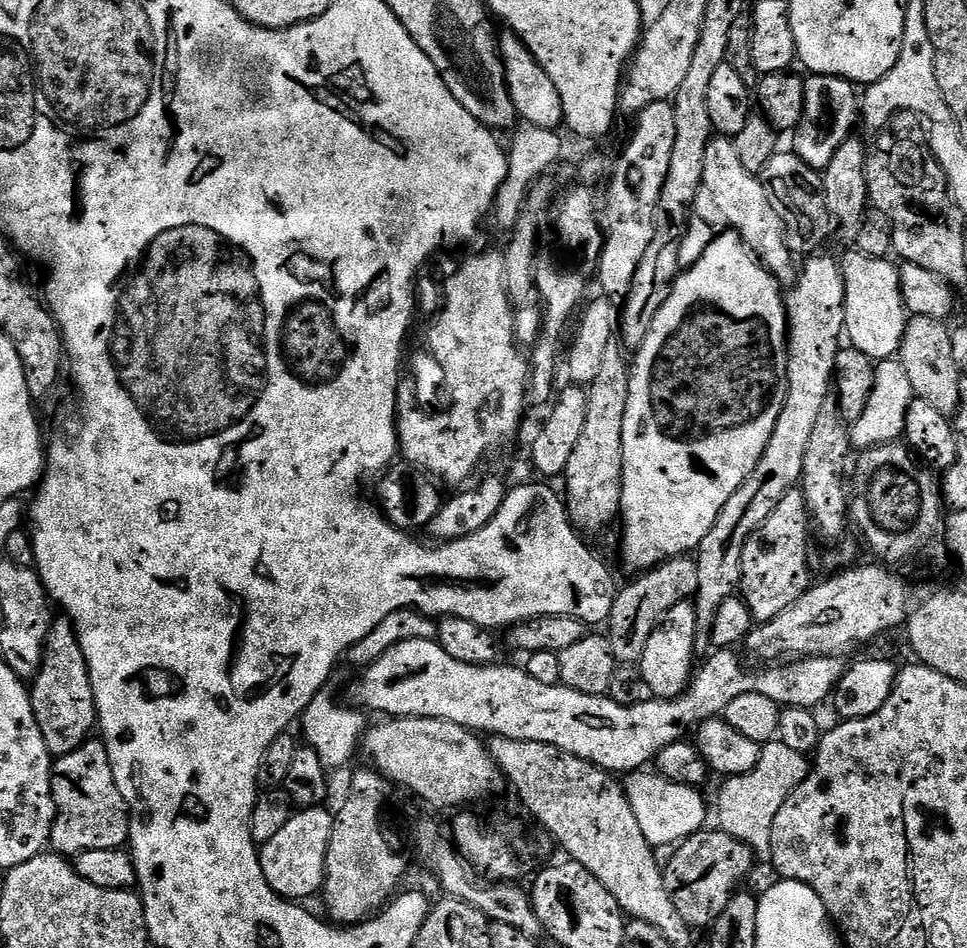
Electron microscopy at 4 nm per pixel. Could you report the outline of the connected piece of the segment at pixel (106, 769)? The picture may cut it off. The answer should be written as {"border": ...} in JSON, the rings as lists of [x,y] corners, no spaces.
{"border":[[[89,738],[85,744],[78,746],[78,750],[65,756],[55,757],[52,766],[52,797],[56,807],[56,821],[52,827],[51,851],[65,858],[75,858],[86,850],[124,848],[129,843],[134,824],[131,819],[128,821],[130,809],[118,790],[118,782],[114,782],[110,754],[106,750],[103,739]]]}

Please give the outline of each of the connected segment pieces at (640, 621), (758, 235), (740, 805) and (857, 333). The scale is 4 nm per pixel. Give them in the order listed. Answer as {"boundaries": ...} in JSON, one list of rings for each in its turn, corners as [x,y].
{"boundaries":[[[[691,555],[675,556],[665,564],[650,568],[647,572],[632,578],[625,588],[623,585],[616,593],[616,601],[606,621],[606,635],[610,642],[610,650],[614,650],[616,663],[639,665],[640,659],[644,657],[646,642],[650,642],[650,634],[654,634],[654,630],[660,627],[662,618],[666,618],[666,614],[670,610],[674,610],[674,606],[678,606],[678,602],[692,600],[697,590],[698,566]]],[[[714,138],[708,143],[703,191],[708,192],[717,203],[718,210],[722,210],[724,224],[740,233],[745,244],[775,280],[784,286],[794,285],[798,277],[798,264],[792,261],[792,252],[784,241],[786,229],[782,218],[778,218],[778,210],[774,210],[759,175],[742,166],[742,158],[738,158],[738,150],[731,139]]],[[[768,742],[760,749],[760,757],[750,770],[741,776],[729,776],[720,788],[719,831],[738,838],[750,846],[757,857],[768,858],[772,854],[772,827],[778,810],[790,798],[790,794],[807,778],[810,760],[805,753],[790,750],[779,742]]],[[[853,251],[853,256],[843,257],[842,260],[842,271],[844,273],[844,289],[848,292],[844,299],[844,330],[846,333],[846,340],[851,347],[862,350],[862,354],[866,354],[874,362],[881,360],[891,360],[899,353],[900,343],[904,337],[904,326],[906,323],[906,309],[904,306],[904,299],[900,293],[900,270],[899,267],[894,263],[891,264],[891,259],[885,258],[882,260],[873,260],[871,256],[863,256],[860,251]]]]}

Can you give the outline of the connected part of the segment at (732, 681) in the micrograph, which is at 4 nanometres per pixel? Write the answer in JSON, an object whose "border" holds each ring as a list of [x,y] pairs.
{"border":[[[410,640],[400,641],[396,645],[391,646],[390,650],[386,650],[384,654],[373,664],[365,667],[362,674],[364,677],[357,682],[352,688],[353,705],[359,706],[361,709],[367,710],[369,708],[372,712],[381,712],[381,717],[384,718],[403,718],[405,716],[421,716],[422,718],[438,718],[446,722],[454,722],[463,728],[469,728],[470,731],[477,734],[485,734],[489,737],[504,736],[508,740],[529,740],[530,742],[542,742],[554,746],[563,752],[574,754],[583,760],[589,760],[591,764],[596,764],[598,767],[603,768],[604,771],[613,774],[629,774],[637,770],[643,769],[645,766],[651,765],[655,761],[659,752],[670,746],[671,743],[678,743],[683,741],[688,736],[687,732],[699,729],[700,725],[705,721],[723,717],[726,706],[730,706],[730,702],[734,702],[734,698],[738,698],[742,694],[762,694],[766,698],[770,698],[774,703],[781,706],[790,708],[811,708],[815,709],[816,704],[820,704],[824,699],[831,697],[836,691],[836,684],[844,677],[846,671],[846,664],[843,664],[843,659],[840,656],[805,656],[803,658],[792,658],[787,663],[780,662],[775,666],[768,666],[765,672],[747,672],[744,669],[742,661],[736,657],[737,653],[731,648],[721,648],[713,651],[707,657],[708,661],[704,665],[699,665],[698,671],[692,678],[689,688],[681,696],[677,696],[675,700],[661,700],[653,698],[650,702],[642,702],[642,706],[622,706],[618,702],[608,699],[607,696],[591,696],[590,694],[582,694],[573,688],[566,688],[563,686],[542,686],[542,682],[534,682],[534,678],[530,678],[527,671],[523,667],[511,668],[508,664],[497,662],[495,664],[471,664],[470,662],[462,662],[458,658],[454,658],[446,649],[435,640]]]}

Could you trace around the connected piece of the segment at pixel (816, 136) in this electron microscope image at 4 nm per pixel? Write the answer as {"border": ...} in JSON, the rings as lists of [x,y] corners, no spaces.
{"border":[[[809,75],[804,82],[804,109],[791,137],[791,151],[802,158],[806,166],[822,170],[830,166],[830,158],[838,154],[838,146],[853,135],[855,124],[858,124],[858,92],[852,81],[840,76]]]}

